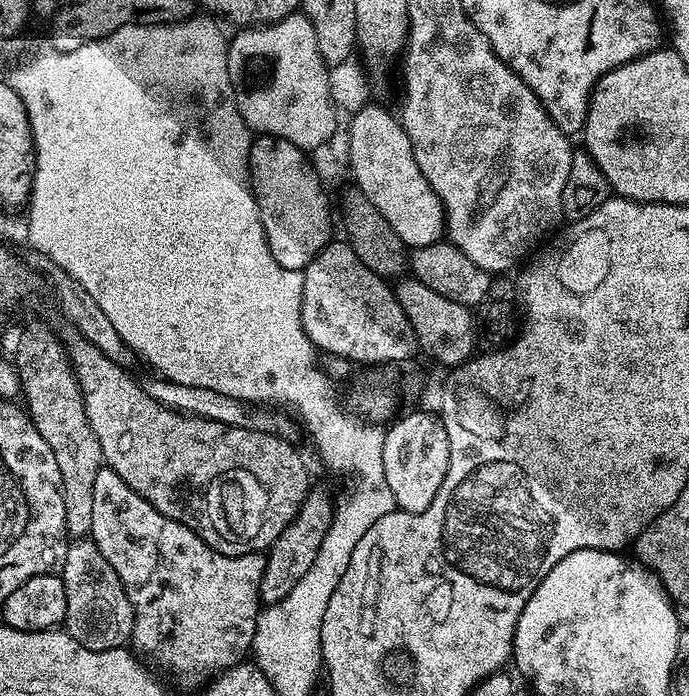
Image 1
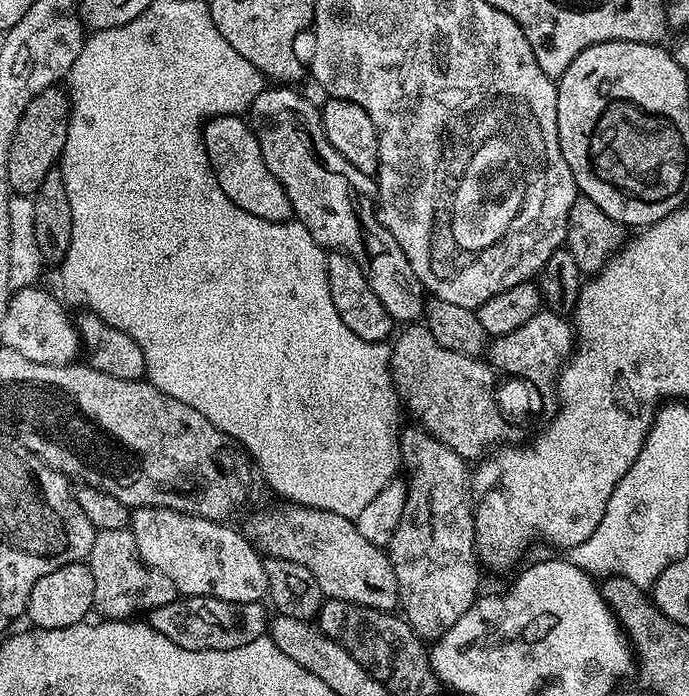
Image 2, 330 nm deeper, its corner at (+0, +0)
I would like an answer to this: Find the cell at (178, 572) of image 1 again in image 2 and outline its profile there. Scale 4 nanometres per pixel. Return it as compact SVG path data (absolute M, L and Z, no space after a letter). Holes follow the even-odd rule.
M137 508L130 516L130 531L140 561L147 568L158 570L158 574L166 574L181 597L213 596L226 602L263 601L268 595L268 579L261 553L243 531L235 532L228 527L232 526L201 516L188 516L169 508Z

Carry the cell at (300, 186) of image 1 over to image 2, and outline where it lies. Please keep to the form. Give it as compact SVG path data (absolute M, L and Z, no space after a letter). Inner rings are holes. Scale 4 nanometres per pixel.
M214 116L204 126L204 149L216 176L218 186L246 214L254 214L258 218L266 218L275 224L282 224L293 219L290 198L286 198L286 190L266 170L266 162L262 158L262 150L258 146L258 138L247 123L243 124L240 116Z

